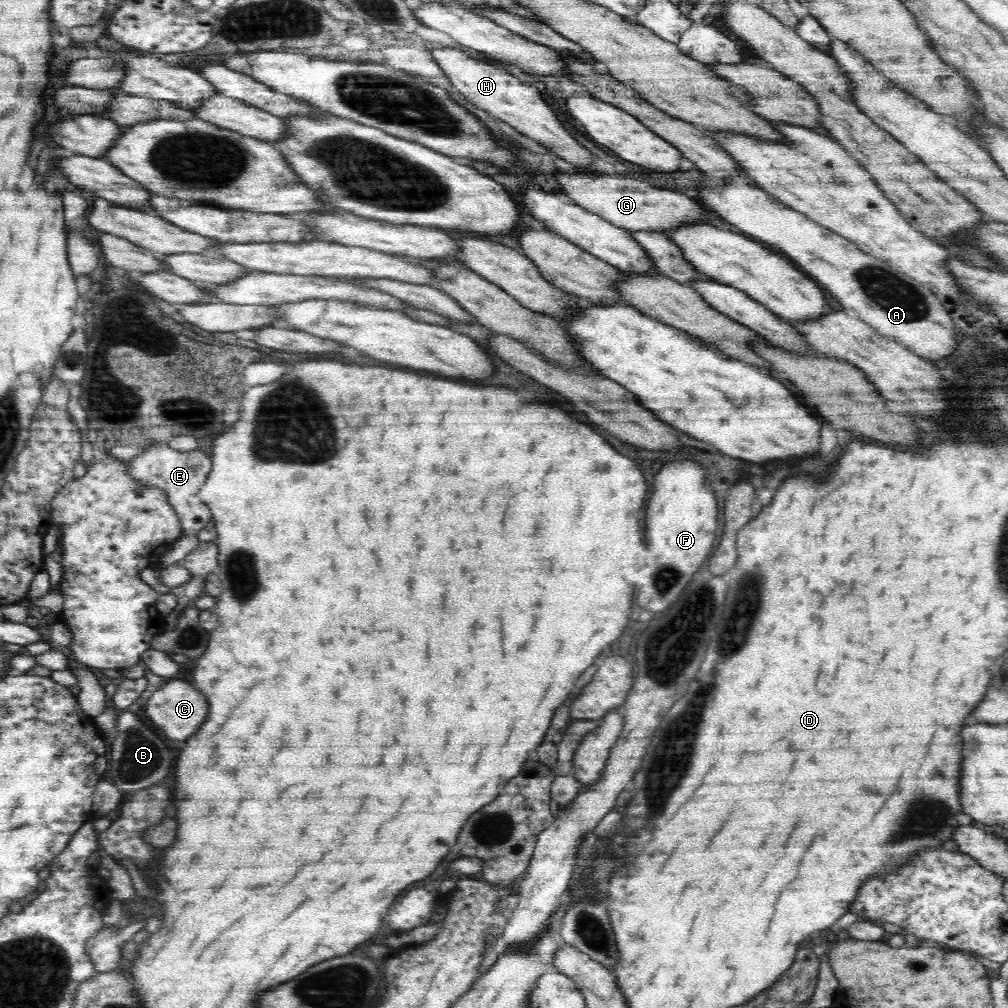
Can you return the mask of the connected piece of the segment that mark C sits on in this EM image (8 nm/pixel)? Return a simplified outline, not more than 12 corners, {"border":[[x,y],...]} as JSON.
{"border":[[172,680],[145,705],[148,720],[188,740],[208,714],[206,696]]}

